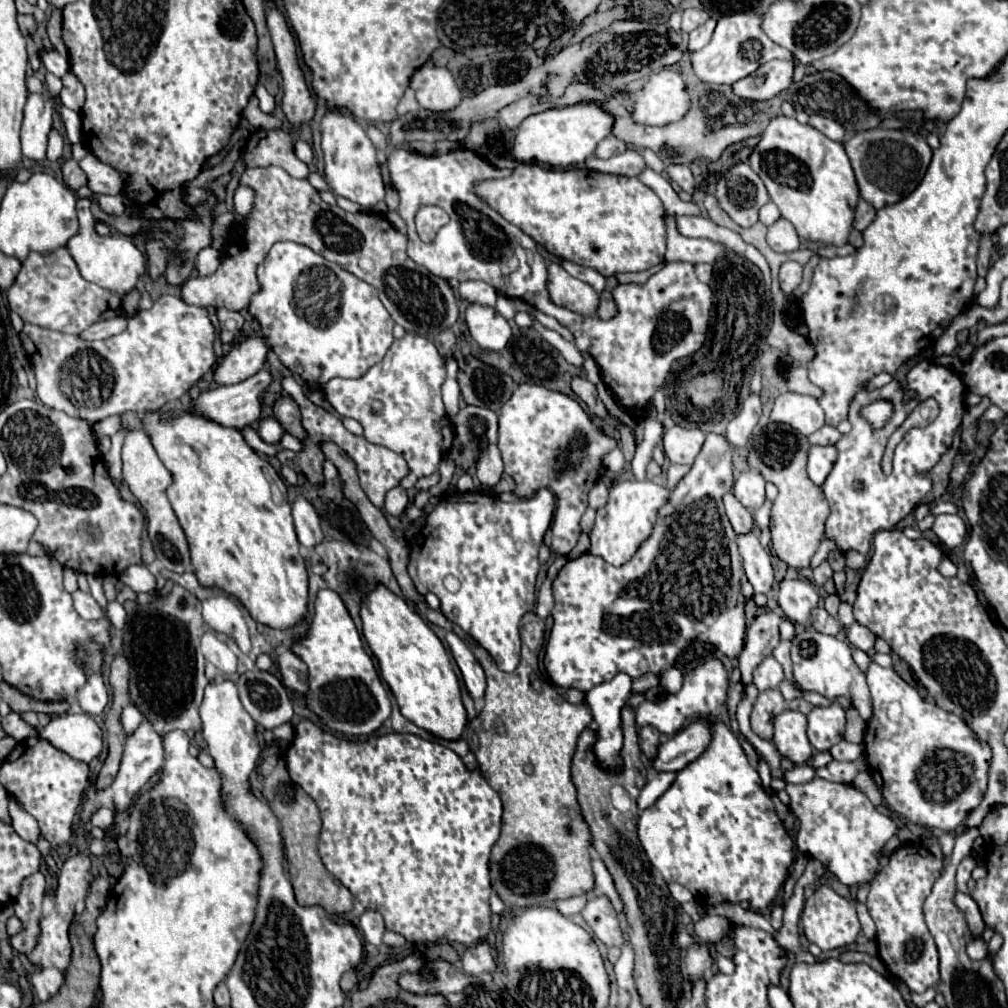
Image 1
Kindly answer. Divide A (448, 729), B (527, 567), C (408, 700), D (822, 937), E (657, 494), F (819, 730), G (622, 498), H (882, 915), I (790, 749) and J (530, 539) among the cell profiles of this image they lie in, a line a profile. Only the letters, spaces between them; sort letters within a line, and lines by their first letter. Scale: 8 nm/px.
A C
B J
D
E G
F
H
I

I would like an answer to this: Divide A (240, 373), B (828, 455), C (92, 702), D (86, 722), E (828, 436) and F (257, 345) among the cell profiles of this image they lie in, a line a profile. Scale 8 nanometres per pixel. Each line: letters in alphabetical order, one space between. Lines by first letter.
A F
B
C
D
E

